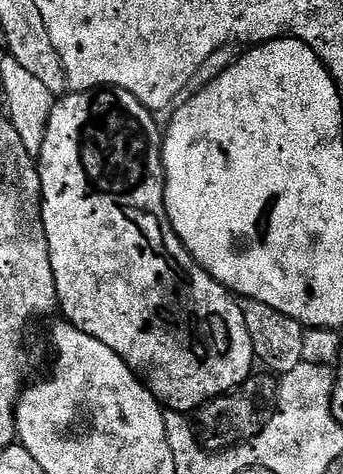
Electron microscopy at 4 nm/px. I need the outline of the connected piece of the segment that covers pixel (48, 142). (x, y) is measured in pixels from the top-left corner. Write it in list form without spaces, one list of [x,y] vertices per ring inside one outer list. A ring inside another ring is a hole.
[[[101,86],[95,90],[82,90],[79,92],[68,92],[63,95],[53,105],[50,112],[50,120],[48,127],[44,133],[42,141],[39,143],[40,154],[38,150],[38,169],[40,172],[40,207],[42,208],[42,224],[46,228],[46,240],[50,244],[50,264],[54,268],[54,280],[56,281],[56,301],[58,303],[59,313],[64,313],[69,323],[77,326],[82,332],[86,332],[90,336],[94,336],[98,340],[102,340],[102,344],[106,344],[106,348],[110,348],[114,352],[118,352],[118,356],[122,356],[122,360],[132,369],[137,378],[152,391],[156,401],[163,404],[169,410],[178,410],[181,412],[189,412],[188,410],[199,411],[205,404],[211,403],[212,398],[216,398],[219,394],[231,395],[233,391],[244,385],[247,378],[251,378],[254,373],[254,355],[252,345],[250,344],[250,332],[246,332],[246,316],[242,316],[242,308],[240,302],[234,297],[231,290],[227,290],[220,282],[216,282],[209,276],[204,269],[198,265],[192,258],[192,254],[182,244],[182,240],[174,232],[174,228],[170,224],[170,216],[168,209],[164,203],[164,143],[162,141],[162,126],[156,123],[157,115],[153,111],[148,110],[137,100],[133,94],[126,92],[126,88],[118,88],[117,86]]]

